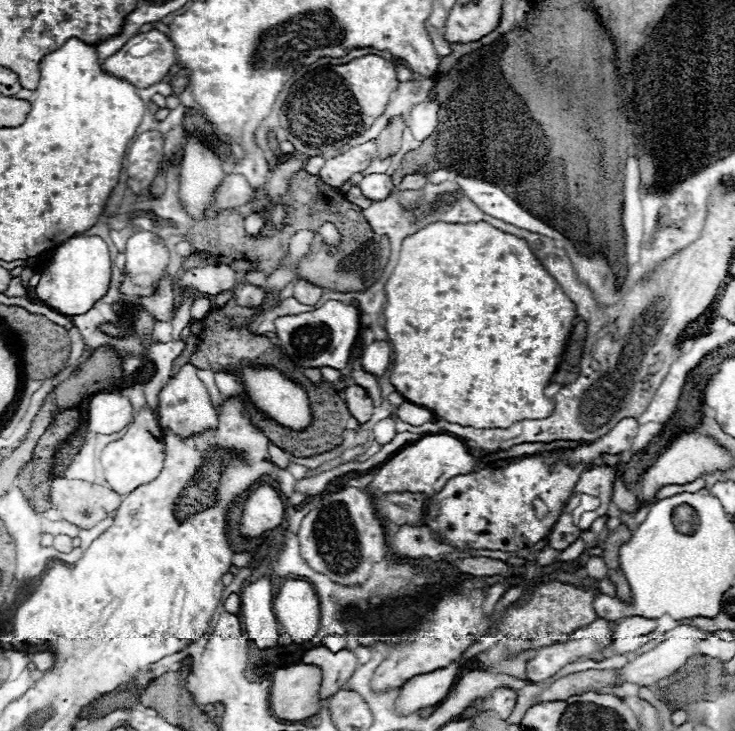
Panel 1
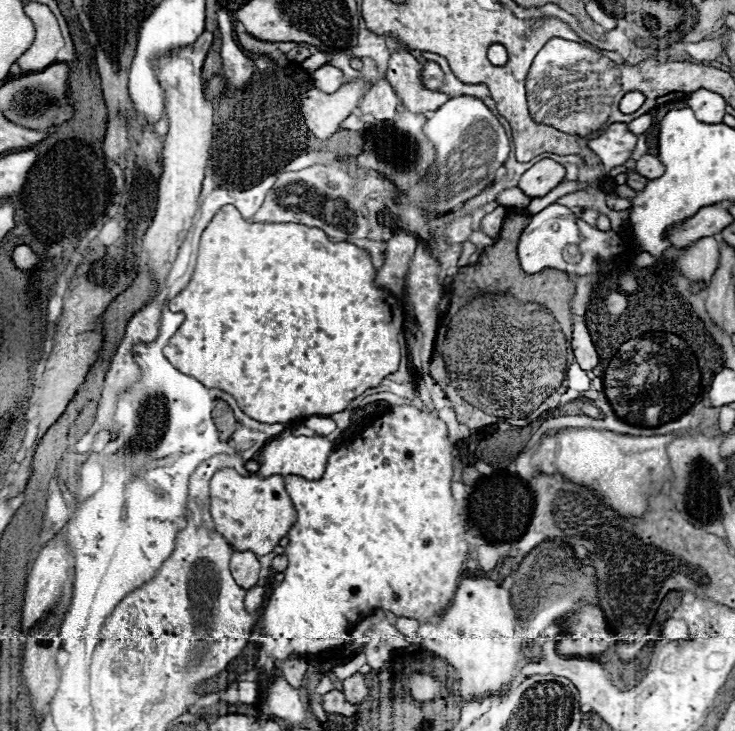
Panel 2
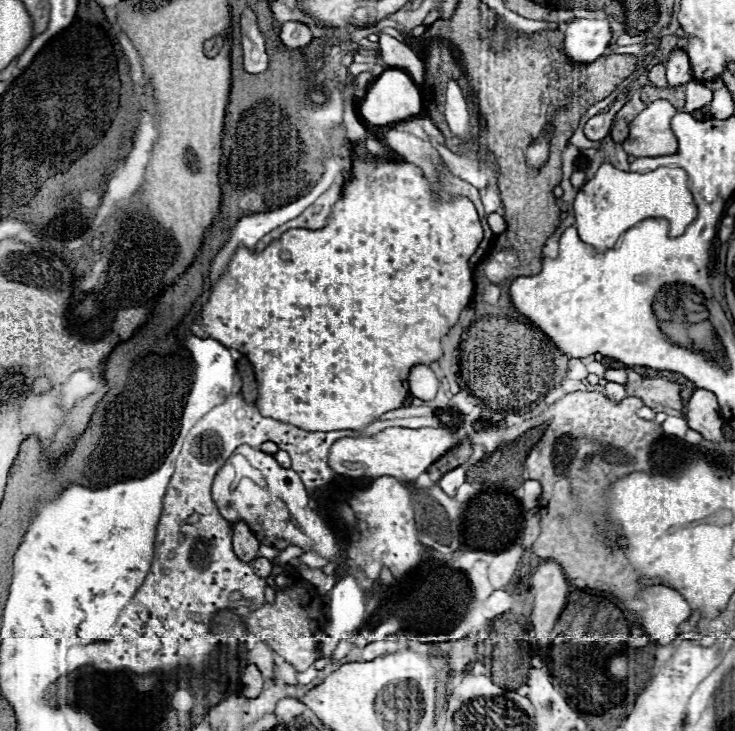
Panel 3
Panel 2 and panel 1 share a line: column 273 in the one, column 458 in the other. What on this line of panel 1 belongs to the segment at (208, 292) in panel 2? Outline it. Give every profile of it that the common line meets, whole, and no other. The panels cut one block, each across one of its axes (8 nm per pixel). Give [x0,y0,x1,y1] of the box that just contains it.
[384,222,576,428]

